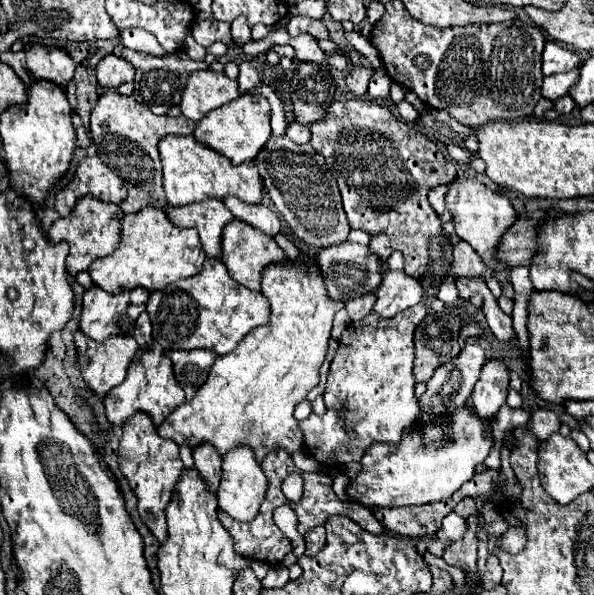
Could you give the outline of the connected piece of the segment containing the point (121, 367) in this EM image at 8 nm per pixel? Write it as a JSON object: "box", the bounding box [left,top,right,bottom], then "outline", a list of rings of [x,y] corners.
{"box":[75,330,139,394],"outline":[[[81,330],[75,332],[75,346],[79,352],[81,374],[89,382],[95,394],[107,394],[113,386],[121,384],[127,376],[127,368],[135,352],[139,350],[139,344],[129,334],[117,334],[117,336],[109,336],[105,342],[97,342],[97,340],[89,340]]]}

